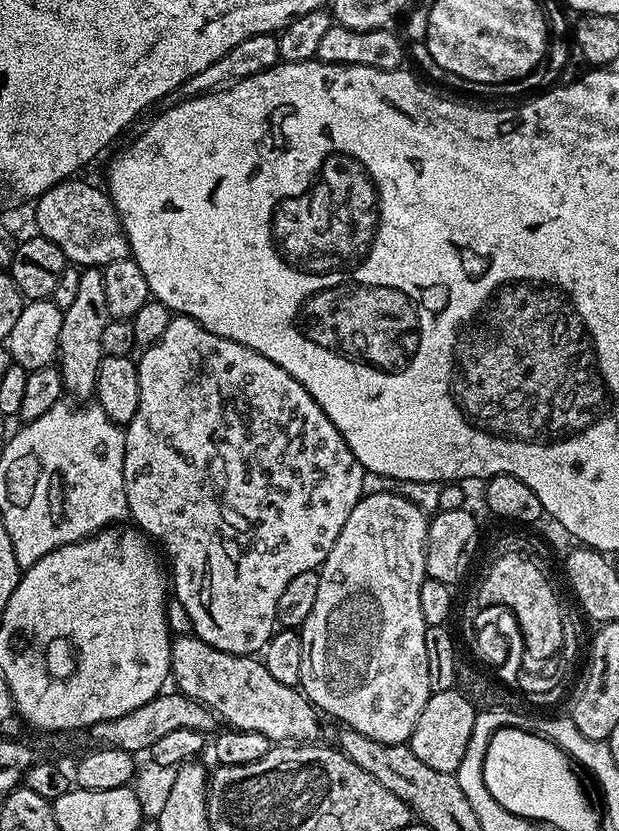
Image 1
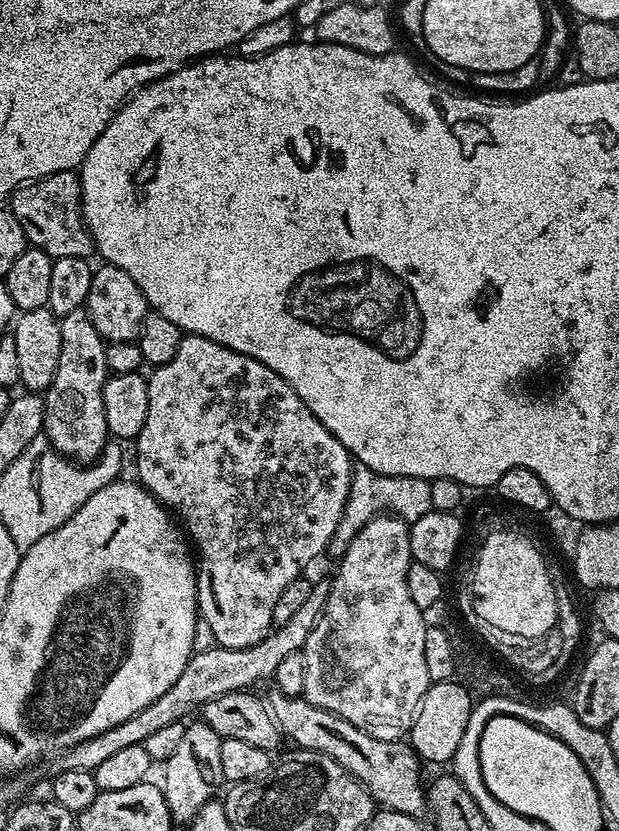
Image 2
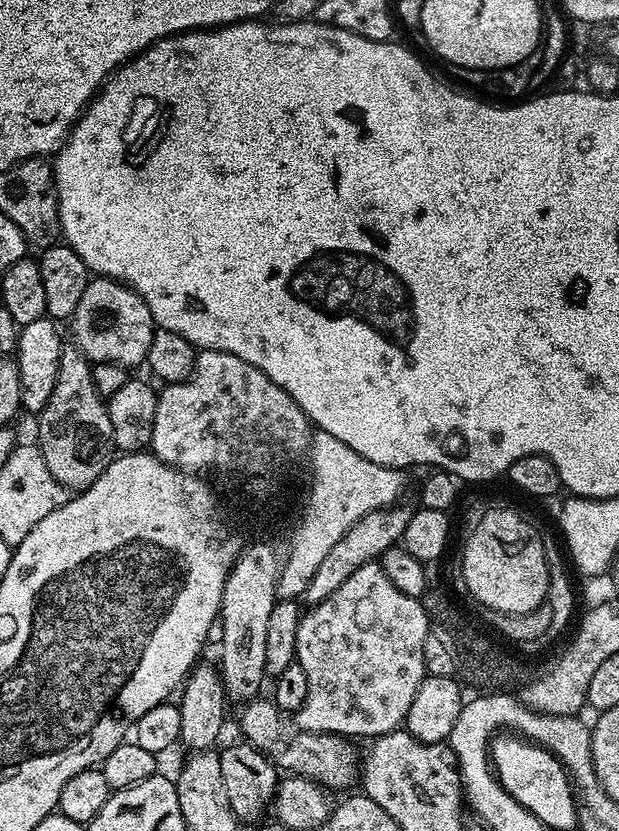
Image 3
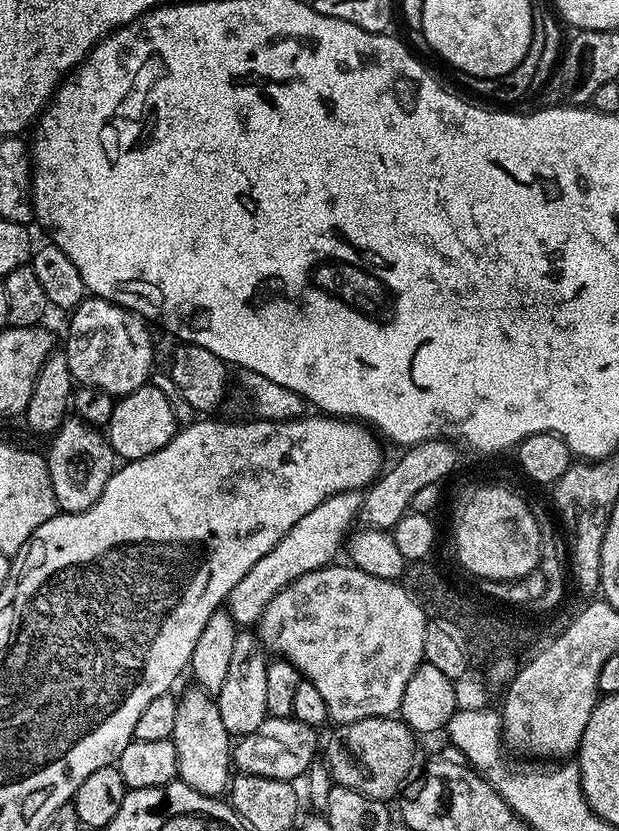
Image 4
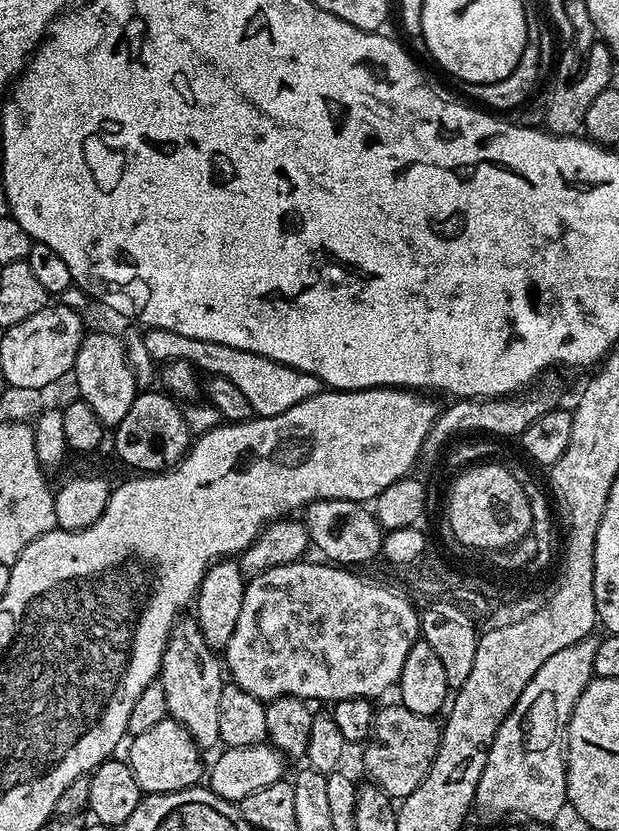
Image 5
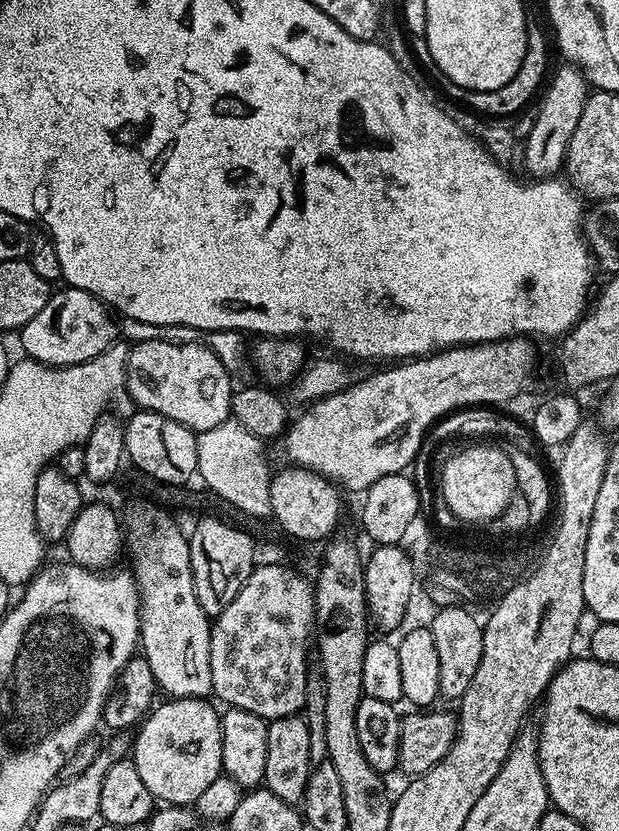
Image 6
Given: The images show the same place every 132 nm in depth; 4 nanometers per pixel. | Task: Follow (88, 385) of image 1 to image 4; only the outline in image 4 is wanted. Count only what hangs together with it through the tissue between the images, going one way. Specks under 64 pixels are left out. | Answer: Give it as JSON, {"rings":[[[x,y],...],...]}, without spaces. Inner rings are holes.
{"rings":[[[66,418],[51,440],[46,459],[57,509],[60,512],[81,512],[94,506],[118,467],[116,451],[110,446],[107,435],[85,420]]]}

